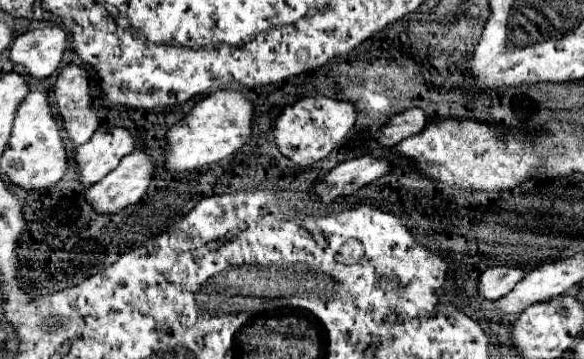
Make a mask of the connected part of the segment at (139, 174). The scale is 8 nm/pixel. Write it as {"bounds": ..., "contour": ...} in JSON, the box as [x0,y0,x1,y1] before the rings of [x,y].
{"bounds":[84,149,154,215],"contour":[[[136,149],[134,153],[126,155],[114,171],[110,171],[104,179],[100,179],[100,181],[94,183],[90,189],[86,189],[86,191],[84,191],[84,201],[86,201],[96,213],[100,213],[100,215],[118,213],[118,211],[122,211],[122,209],[126,209],[126,207],[130,207],[130,205],[134,205],[134,203],[140,201],[140,197],[142,197],[142,195],[146,193],[146,189],[148,189],[148,183],[150,183],[150,179],[152,179],[152,173],[154,173],[154,163],[152,163],[152,159],[150,159],[146,153],[142,153],[142,149]]]}

